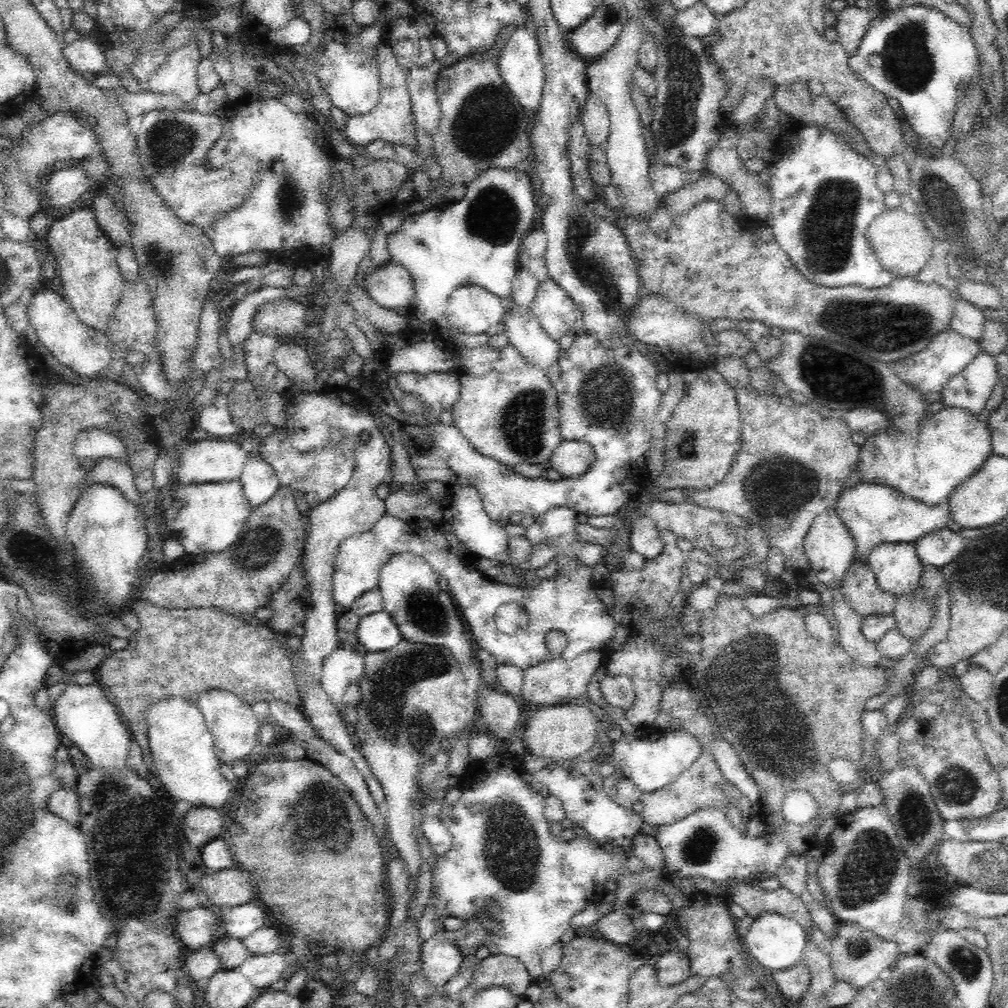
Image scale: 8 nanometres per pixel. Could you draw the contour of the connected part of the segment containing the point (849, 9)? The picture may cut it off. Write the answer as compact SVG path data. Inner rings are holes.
M850 2L837 14L837 41L844 47L848 56L853 55L869 29L873 16L869 11L856 7Z

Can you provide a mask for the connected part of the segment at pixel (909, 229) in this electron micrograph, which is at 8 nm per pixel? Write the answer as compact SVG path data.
M901 206L884 210L878 214L867 229L866 237L882 268L896 277L916 277L931 257L936 240L925 226L924 220L908 213Z

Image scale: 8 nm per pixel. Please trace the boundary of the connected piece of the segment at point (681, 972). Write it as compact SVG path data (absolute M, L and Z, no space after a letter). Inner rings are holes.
M678 948L660 955L654 964L654 968L656 969L658 983L664 986L680 984L692 976L689 956Z

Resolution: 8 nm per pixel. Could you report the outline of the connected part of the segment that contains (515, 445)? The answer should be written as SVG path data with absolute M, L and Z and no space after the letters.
M487 344L469 348L463 361L454 370L459 374L461 389L458 400L451 408L453 425L480 454L490 456L506 466L516 466L518 462L542 464L544 460L549 460L564 438L559 429L559 386L550 381L546 369L527 362L515 346L509 344L496 350Z

